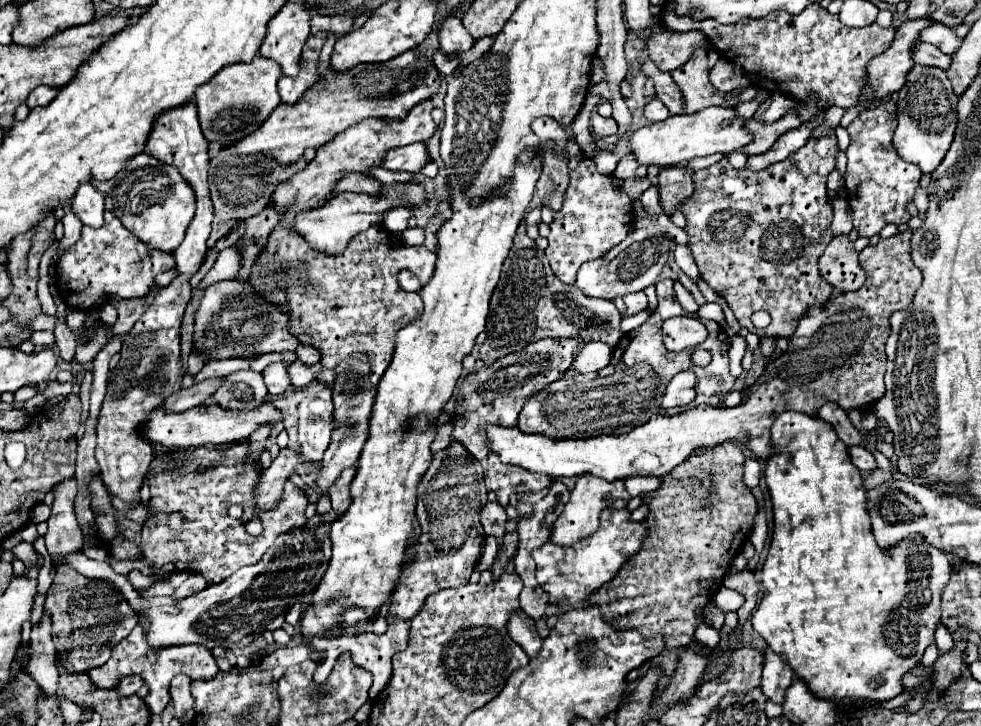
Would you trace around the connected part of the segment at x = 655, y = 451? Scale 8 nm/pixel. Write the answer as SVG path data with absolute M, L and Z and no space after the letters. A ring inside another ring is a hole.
M906 230L904 234L896 234L894 238L880 240L876 246L866 246L860 252L860 264L866 268L866 282L862 288L854 292L844 292L834 296L832 300L824 304L814 304L808 312L808 316L802 316L794 336L788 342L788 348L774 358L758 382L754 382L748 390L748 394L742 398L742 402L734 408L714 408L714 406L696 406L692 410L686 410L682 414L662 414L656 412L652 414L650 422L636 426L630 434L626 436L594 436L594 438L550 438L542 434L526 434L516 426L488 426L488 448L490 452L498 454L504 464L520 466L530 472L540 472L548 474L552 478L564 478L564 476L582 476L582 474L592 474L604 480L618 480L618 478L628 478L628 476L658 476L662 478L668 474L672 468L688 460L696 450L708 450L714 448L722 442L736 440L742 442L756 458L768 460L774 450L772 450L772 440L770 440L770 428L774 420L786 412L786 410L796 410L804 412L808 416L818 418L818 410L826 402L836 402L846 414L850 410L858 412L868 412L876 400L884 396L884 370L886 370L886 354L884 354L884 344L890 336L890 314L896 310L906 308L916 290L922 284L922 272L914 266L910 258L910 238L912 232Z

